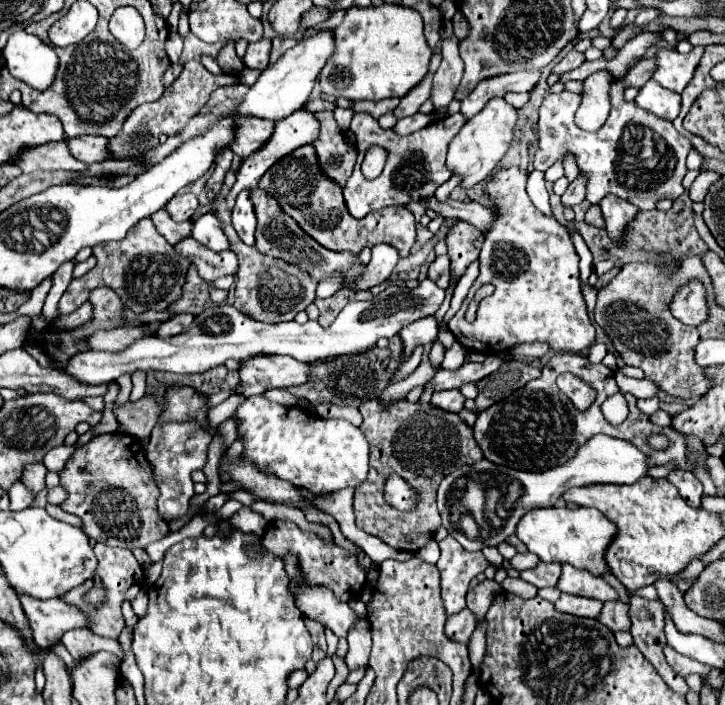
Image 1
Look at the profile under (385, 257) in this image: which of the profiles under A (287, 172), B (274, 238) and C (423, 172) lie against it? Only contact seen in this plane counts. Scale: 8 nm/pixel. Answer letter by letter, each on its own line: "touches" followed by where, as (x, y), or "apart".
A: touches (388, 244)
B: touches (358, 277)
C: apart

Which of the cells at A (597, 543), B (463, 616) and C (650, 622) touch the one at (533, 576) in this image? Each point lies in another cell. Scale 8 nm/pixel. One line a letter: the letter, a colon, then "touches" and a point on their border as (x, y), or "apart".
A: touches (550, 561)
B: apart
C: apart

